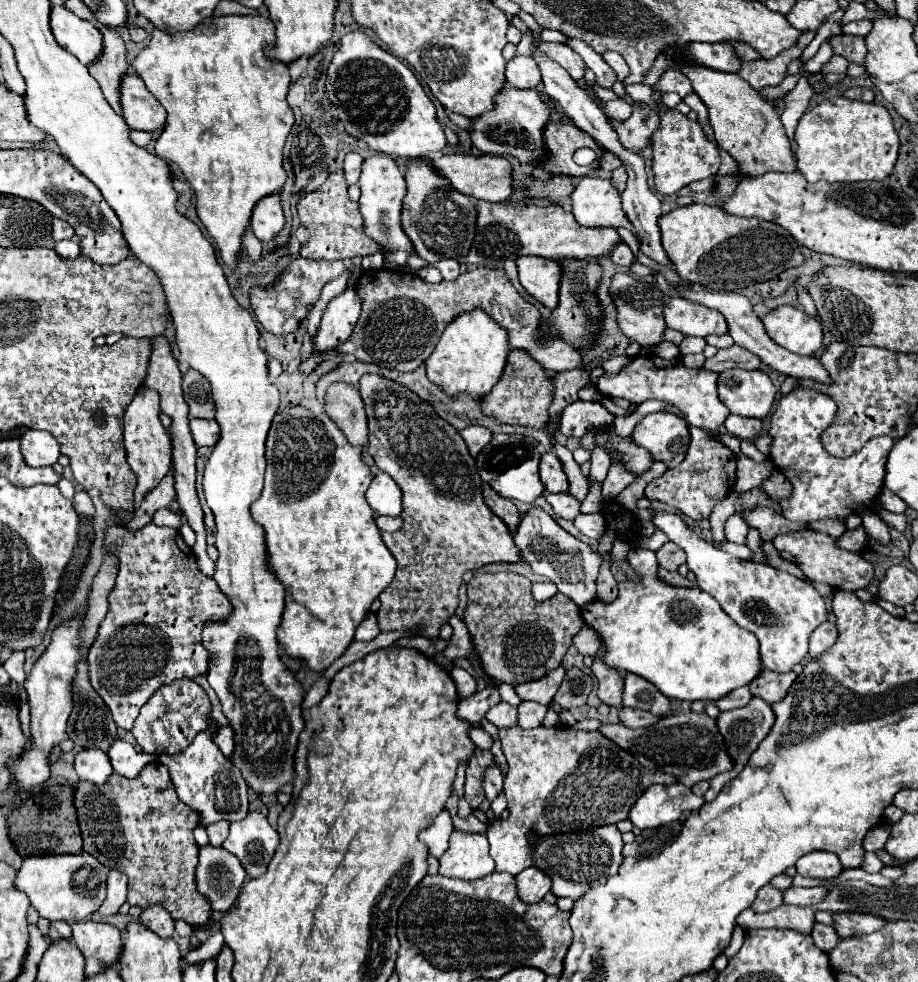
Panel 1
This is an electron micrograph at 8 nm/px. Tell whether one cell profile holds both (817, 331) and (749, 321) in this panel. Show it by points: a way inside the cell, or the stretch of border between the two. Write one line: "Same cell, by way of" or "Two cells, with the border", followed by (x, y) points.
Two cells, with the border (762, 320), (767, 334), (780, 347), (793, 352), (793, 354), (799, 354), (799, 356), (813, 356)

